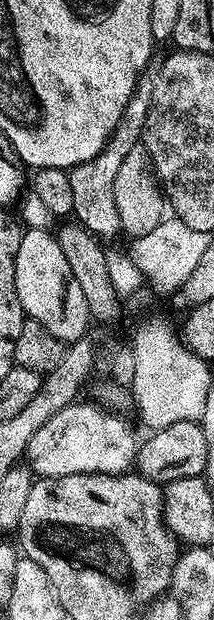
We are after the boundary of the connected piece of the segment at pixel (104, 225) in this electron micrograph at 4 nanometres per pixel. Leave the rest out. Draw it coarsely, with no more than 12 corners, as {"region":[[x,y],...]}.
{"region":[[132,94],[102,150],[69,171],[76,222],[118,234],[113,181],[142,138],[148,94]]}

